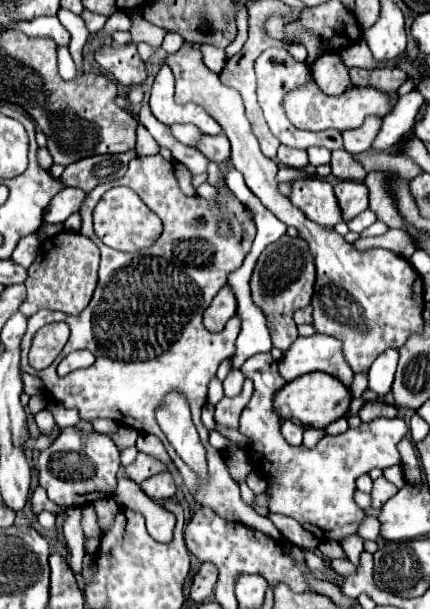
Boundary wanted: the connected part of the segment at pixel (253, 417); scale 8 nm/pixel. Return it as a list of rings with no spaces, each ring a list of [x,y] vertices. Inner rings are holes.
[[[272,354],[250,356],[242,364],[242,374],[254,382],[254,394],[250,404],[242,410],[240,432],[252,440],[248,456],[256,470],[276,478],[268,490],[270,512],[278,512],[298,520],[318,540],[342,540],[356,534],[364,510],[354,502],[356,478],[372,468],[388,468],[400,464],[396,444],[408,434],[408,426],[402,418],[374,418],[372,422],[350,428],[338,436],[324,436],[312,450],[302,446],[294,448],[286,444],[280,434],[280,418],[274,412],[272,396],[286,384],[278,374],[278,362]]]

